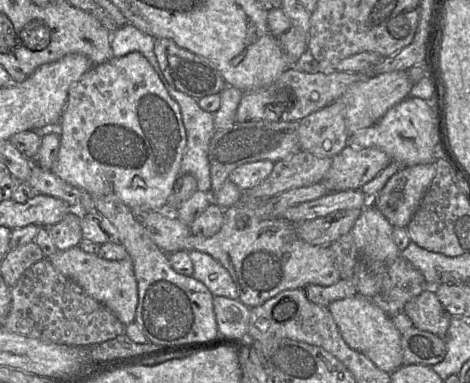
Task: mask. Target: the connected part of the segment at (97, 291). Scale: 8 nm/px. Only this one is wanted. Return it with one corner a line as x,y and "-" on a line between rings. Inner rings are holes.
79,246
57,251
48,259
62,275
74,281
91,298
104,305
125,326
136,319
138,304
138,285
130,257
120,261
100,258
97,254
86,253

